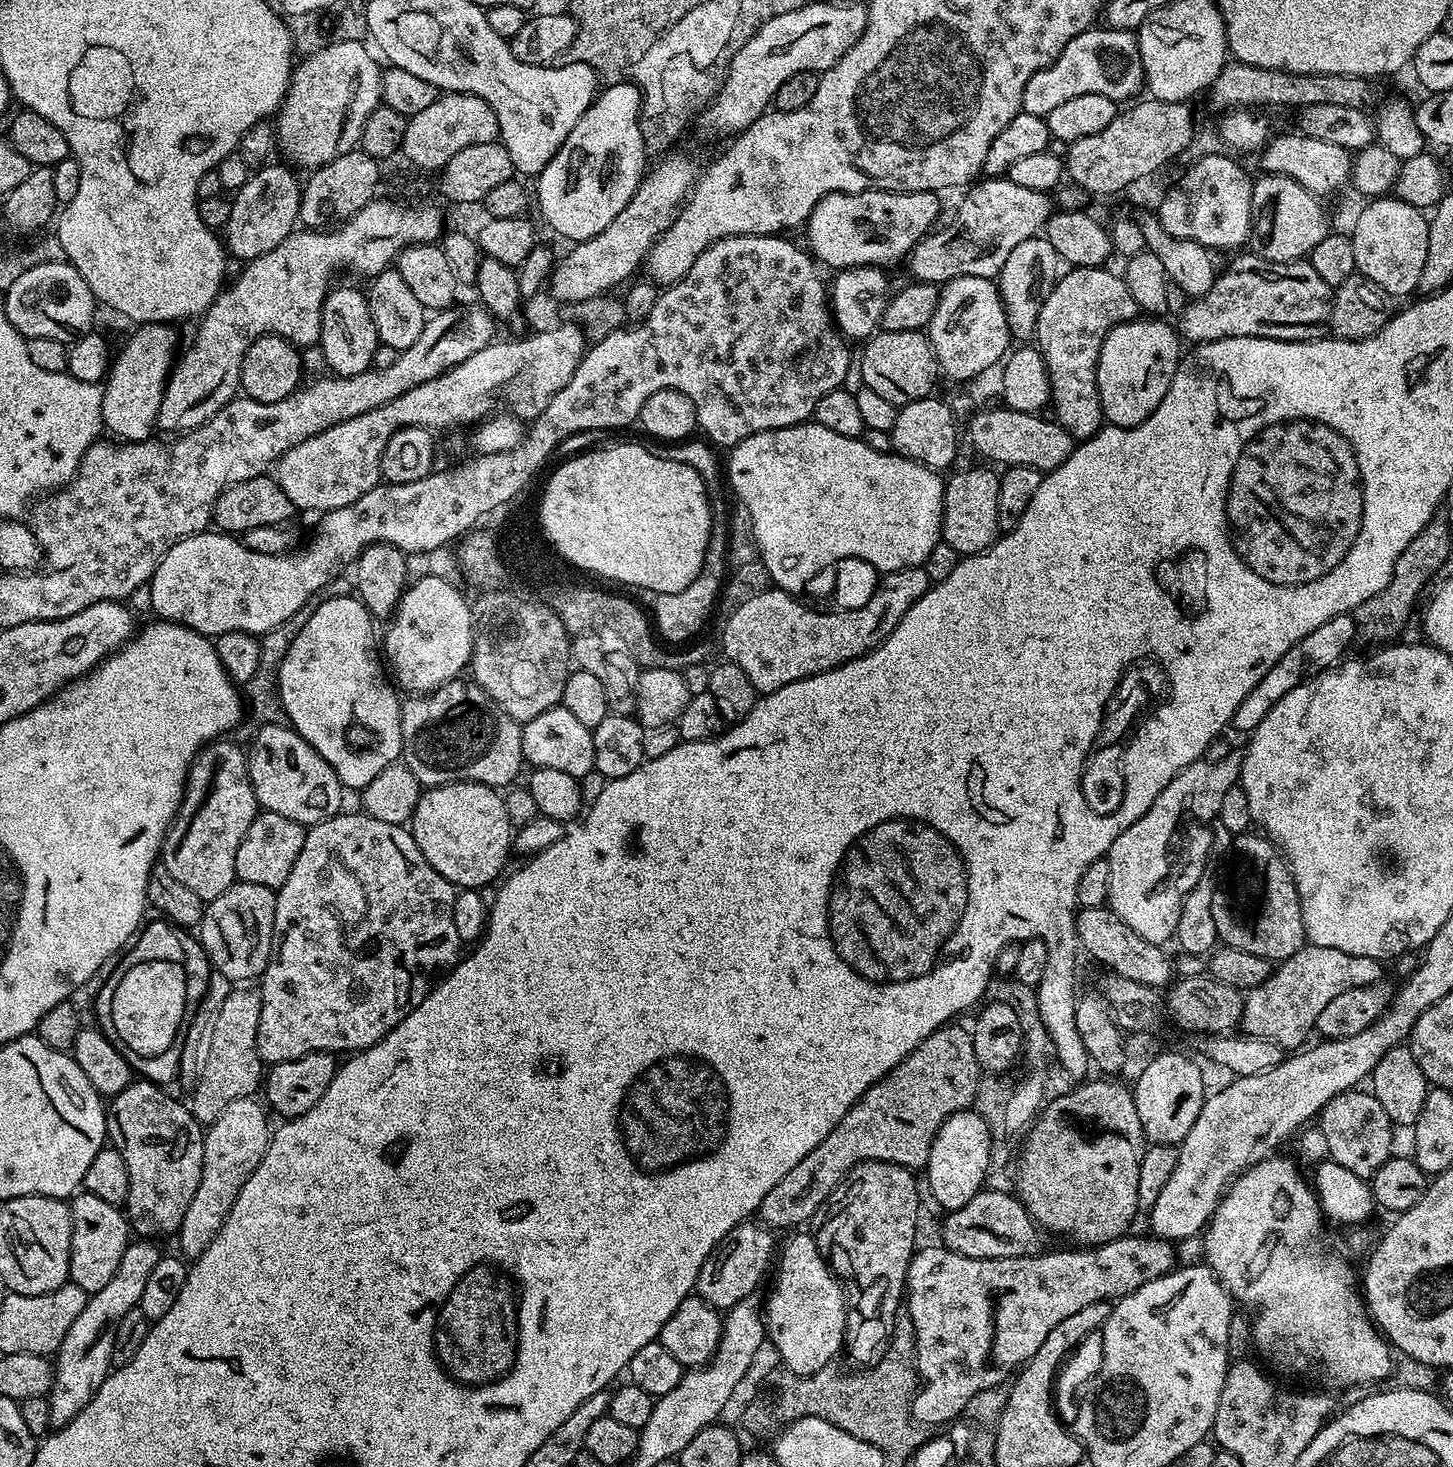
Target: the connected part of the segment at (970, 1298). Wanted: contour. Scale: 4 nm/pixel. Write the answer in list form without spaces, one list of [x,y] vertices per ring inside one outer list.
[[[1125,1234],[1119,1236],[1116,1240],[1111,1240],[1108,1244],[1092,1247],[1084,1246],[1076,1250],[1080,1252],[1051,1252],[1051,1250],[1048,1250],[1039,1256],[1015,1256],[1014,1258],[998,1258],[996,1261],[966,1258],[962,1254],[952,1252],[949,1248],[943,1246],[937,1246],[937,1248],[921,1247],[913,1255],[908,1267],[908,1283],[906,1285],[908,1317],[914,1322],[914,1330],[916,1331],[916,1374],[922,1381],[916,1389],[915,1396],[912,1397],[913,1421],[920,1426],[944,1423],[944,1425],[947,1425],[949,1422],[955,1421],[959,1417],[956,1415],[963,1408],[967,1409],[979,1392],[1001,1387],[1017,1369],[1027,1364],[1028,1359],[1038,1350],[1038,1346],[1042,1346],[1042,1342],[1046,1342],[1046,1334],[1050,1334],[1050,1330],[1054,1330],[1054,1326],[1058,1326],[1058,1322],[1063,1322],[1065,1318],[1070,1318],[1070,1314],[1090,1306],[1090,1302],[1102,1302],[1103,1300],[1115,1302],[1122,1299],[1126,1294],[1134,1294],[1134,1290],[1138,1290],[1138,1286],[1142,1286],[1146,1282],[1154,1282],[1154,1278],[1162,1278],[1166,1273],[1177,1267],[1177,1245],[1173,1241],[1161,1240],[1160,1237],[1151,1234],[1145,1234],[1145,1236],[1132,1235]]]

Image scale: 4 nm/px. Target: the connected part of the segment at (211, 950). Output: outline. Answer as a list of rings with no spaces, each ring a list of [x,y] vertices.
[[[250,882],[232,884],[218,898],[207,901],[198,925],[198,939],[213,969],[233,982],[252,982],[263,977],[272,957],[275,909],[276,892]]]

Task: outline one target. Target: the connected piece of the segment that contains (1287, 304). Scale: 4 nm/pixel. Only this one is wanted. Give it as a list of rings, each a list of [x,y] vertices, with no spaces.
[[[1247,254],[1248,256],[1240,256],[1228,269],[1221,271],[1217,275],[1214,286],[1210,286],[1210,290],[1206,290],[1206,294],[1189,299],[1188,304],[1184,308],[1184,313],[1178,318],[1178,328],[1182,333],[1185,341],[1192,340],[1193,345],[1205,344],[1211,340],[1221,340],[1222,338],[1270,338],[1271,340],[1318,340],[1321,339],[1329,331],[1330,321],[1332,318],[1332,294],[1334,289],[1326,282],[1322,282],[1322,278],[1318,278],[1318,273],[1314,271],[1314,266],[1310,262],[1304,260],[1291,260],[1290,262],[1270,262],[1266,258],[1255,254]]]

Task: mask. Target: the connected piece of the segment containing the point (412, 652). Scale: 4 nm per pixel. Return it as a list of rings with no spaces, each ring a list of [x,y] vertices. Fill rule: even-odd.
[[[438,577],[422,578],[421,581],[405,587],[404,595],[400,597],[395,612],[387,621],[388,633],[385,636],[383,633],[382,636],[382,652],[395,683],[401,689],[404,687],[408,694],[433,692],[434,689],[457,679],[463,673],[460,671],[463,668],[465,671],[471,665],[472,643],[476,637],[474,608],[456,586],[451,580]]]

